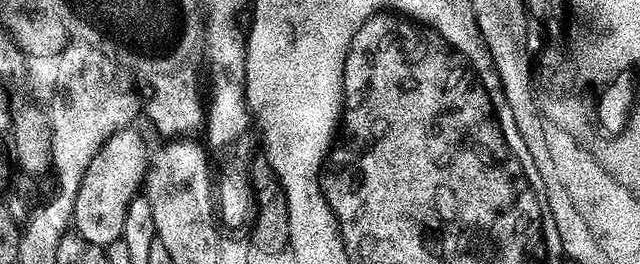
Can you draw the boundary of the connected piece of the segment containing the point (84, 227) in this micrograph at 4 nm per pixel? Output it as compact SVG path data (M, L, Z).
M136 128L114 132L114 136L98 148L98 156L90 160L90 168L86 168L86 176L82 176L72 213L75 233L81 234L90 244L105 248L114 244L114 240L123 238L126 208L130 208L132 201L141 193L149 161L150 149Z

